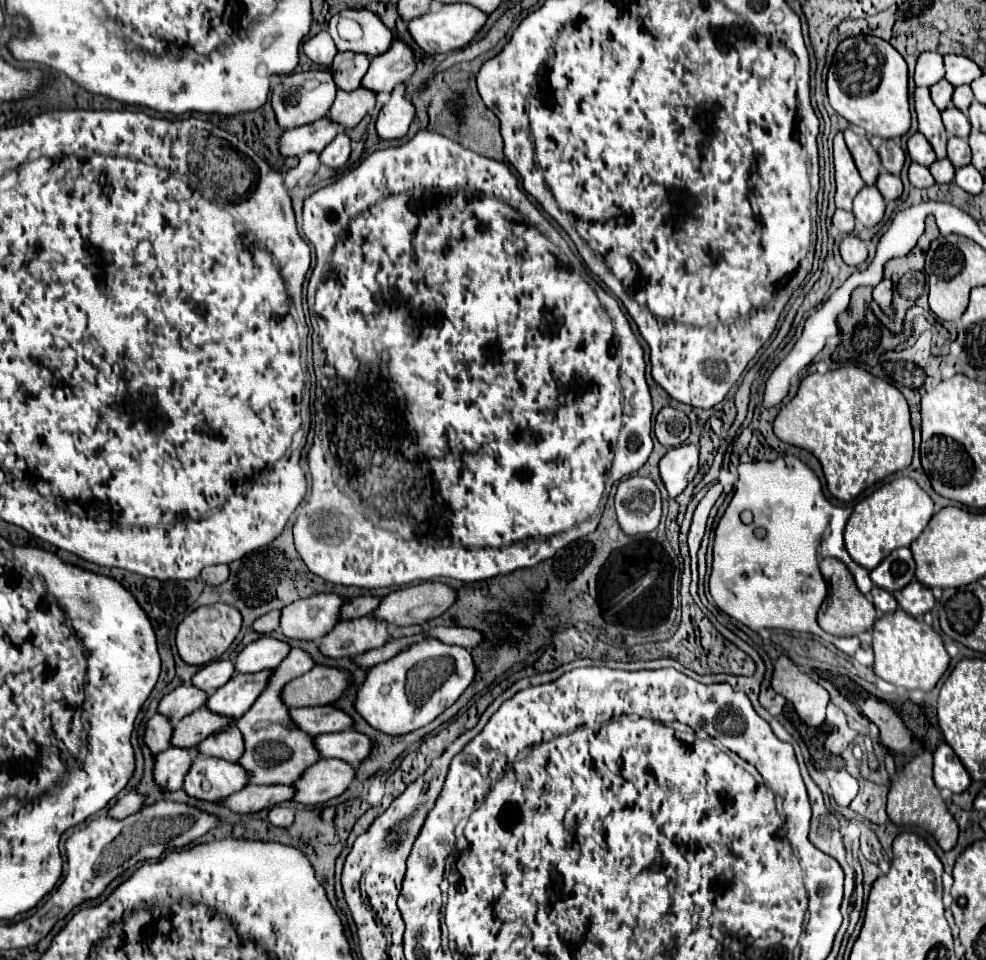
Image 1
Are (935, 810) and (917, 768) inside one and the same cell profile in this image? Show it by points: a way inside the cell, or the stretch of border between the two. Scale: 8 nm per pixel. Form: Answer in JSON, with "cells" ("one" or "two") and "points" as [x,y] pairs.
{"cells":"one","points":[[923,789]]}

